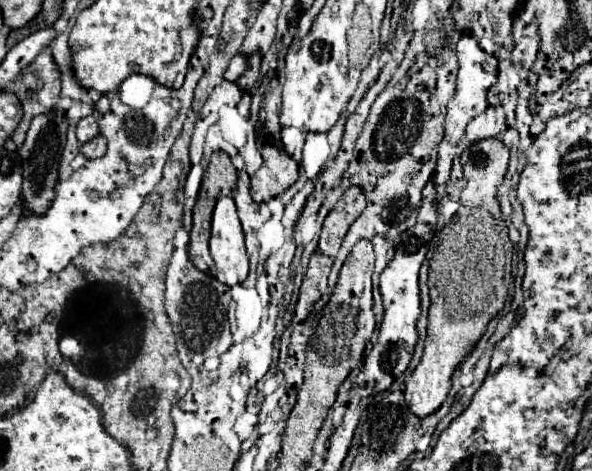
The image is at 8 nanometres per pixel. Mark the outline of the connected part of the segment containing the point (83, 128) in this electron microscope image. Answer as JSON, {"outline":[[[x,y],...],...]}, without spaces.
{"outline":[[[86,116],[86,118],[82,118],[80,122],[78,122],[78,126],[76,126],[76,138],[78,138],[78,142],[80,144],[84,144],[84,142],[88,142],[90,138],[94,138],[94,136],[98,136],[98,124],[96,124],[96,116]]]}

